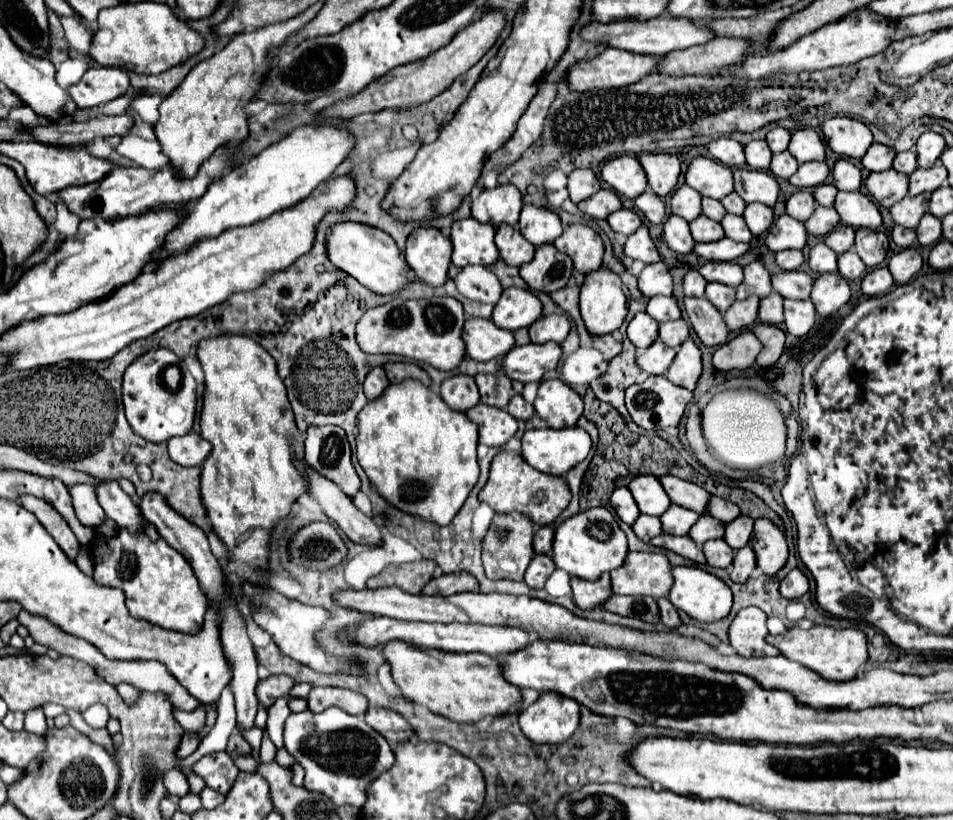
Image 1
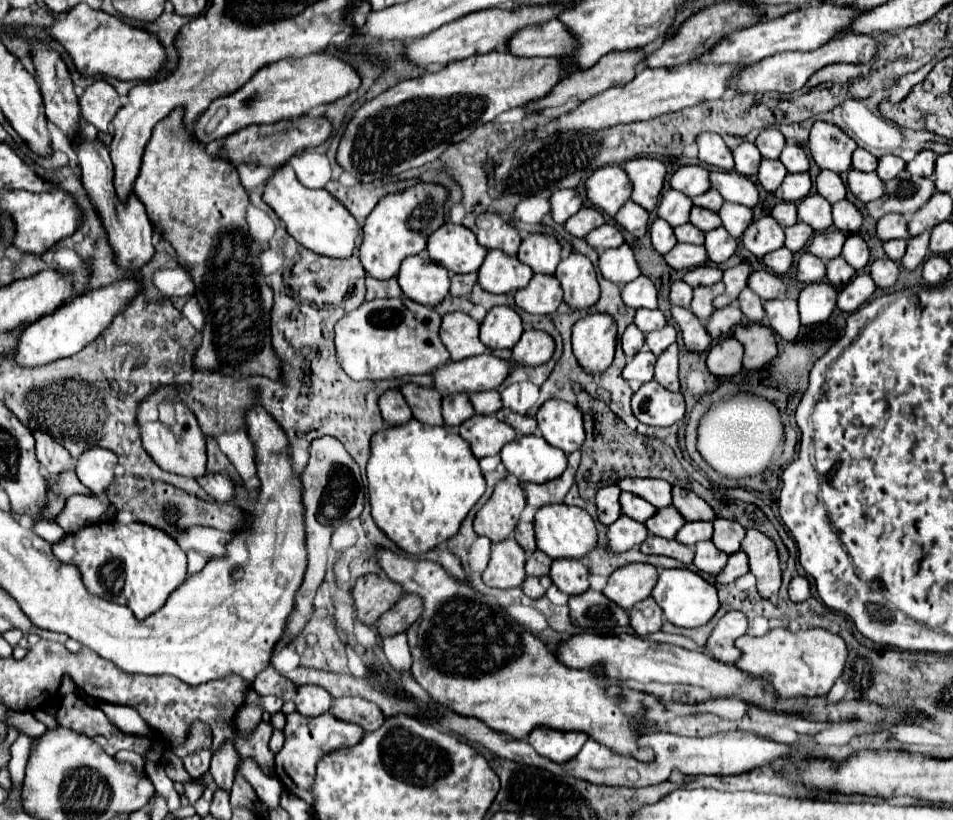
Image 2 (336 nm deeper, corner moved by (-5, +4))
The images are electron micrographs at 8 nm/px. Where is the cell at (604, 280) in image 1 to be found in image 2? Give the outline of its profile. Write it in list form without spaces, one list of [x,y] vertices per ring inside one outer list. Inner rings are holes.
[[[594,312],[580,318],[572,328],[572,348],[580,366],[598,376],[604,372],[616,350],[616,320],[606,312]]]

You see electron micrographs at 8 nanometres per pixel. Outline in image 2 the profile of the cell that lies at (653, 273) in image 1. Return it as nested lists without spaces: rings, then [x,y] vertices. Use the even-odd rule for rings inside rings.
[[[638,276],[636,280],[622,286],[622,300],[632,308],[656,308],[658,306],[658,290],[648,276]]]

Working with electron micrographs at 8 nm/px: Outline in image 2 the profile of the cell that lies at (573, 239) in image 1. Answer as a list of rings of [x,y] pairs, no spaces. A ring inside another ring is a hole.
[[[570,252],[570,256],[558,264],[556,278],[560,280],[560,286],[564,290],[564,300],[572,308],[588,308],[596,304],[600,288],[594,264],[588,256]]]

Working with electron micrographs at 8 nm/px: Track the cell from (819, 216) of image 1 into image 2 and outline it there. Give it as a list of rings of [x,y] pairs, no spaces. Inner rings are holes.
[[[796,222],[794,226],[786,228],[786,248],[790,248],[792,252],[798,252],[806,246],[806,242],[810,240],[810,236],[814,234],[814,230],[806,224],[806,222]]]

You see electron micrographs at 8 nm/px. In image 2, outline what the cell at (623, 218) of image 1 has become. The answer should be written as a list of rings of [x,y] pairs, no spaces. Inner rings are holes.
[[[602,224],[602,226],[594,228],[586,236],[586,240],[594,248],[618,248],[620,244],[624,244],[624,236],[622,236],[620,228],[612,226],[612,224]]]

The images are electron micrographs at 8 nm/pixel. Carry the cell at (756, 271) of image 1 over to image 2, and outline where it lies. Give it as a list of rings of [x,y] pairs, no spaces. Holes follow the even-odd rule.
[[[742,262],[734,268],[726,268],[724,270],[724,284],[726,284],[726,292],[720,294],[716,300],[714,300],[714,308],[724,308],[724,306],[730,306],[730,304],[736,304],[738,300],[738,294],[746,288],[748,284],[748,278],[752,274],[752,266],[748,262]]]

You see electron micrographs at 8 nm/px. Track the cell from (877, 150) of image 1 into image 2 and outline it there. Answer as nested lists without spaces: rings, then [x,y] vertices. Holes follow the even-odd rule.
[[[858,148],[858,150],[852,154],[852,168],[860,170],[860,172],[874,172],[874,170],[878,168],[878,158],[872,156],[868,150]]]

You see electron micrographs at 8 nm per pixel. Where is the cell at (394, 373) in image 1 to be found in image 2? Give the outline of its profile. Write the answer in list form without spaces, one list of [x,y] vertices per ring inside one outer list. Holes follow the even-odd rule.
[[[414,382],[400,386],[402,396],[406,398],[408,406],[412,408],[412,414],[416,420],[424,424],[444,424],[442,412],[440,412],[440,396],[434,388],[420,386]]]

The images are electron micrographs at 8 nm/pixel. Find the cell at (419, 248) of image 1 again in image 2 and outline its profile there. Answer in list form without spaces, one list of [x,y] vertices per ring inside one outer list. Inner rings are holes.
[[[410,256],[402,262],[398,272],[402,292],[420,304],[436,306],[444,300],[450,288],[450,276],[444,266],[438,266],[430,258]]]

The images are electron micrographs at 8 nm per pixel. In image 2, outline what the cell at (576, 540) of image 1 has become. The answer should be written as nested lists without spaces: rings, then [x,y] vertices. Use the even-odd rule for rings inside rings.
[[[568,504],[542,506],[536,512],[534,526],[536,526],[536,546],[542,552],[546,552],[550,558],[574,558],[574,560],[582,560],[598,544],[596,522],[592,520],[592,516],[586,510],[582,510],[578,506],[568,506]]]

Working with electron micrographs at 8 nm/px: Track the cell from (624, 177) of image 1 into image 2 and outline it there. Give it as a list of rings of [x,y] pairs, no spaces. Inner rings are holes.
[[[604,166],[586,180],[586,194],[598,210],[614,216],[630,200],[632,186],[622,166]]]

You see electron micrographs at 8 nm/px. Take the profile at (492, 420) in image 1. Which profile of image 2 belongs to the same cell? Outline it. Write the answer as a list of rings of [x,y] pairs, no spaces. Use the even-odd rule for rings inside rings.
[[[472,416],[464,424],[460,424],[460,434],[466,442],[470,442],[472,454],[476,458],[496,456],[502,446],[516,438],[516,432],[506,422],[500,422],[496,416]]]

